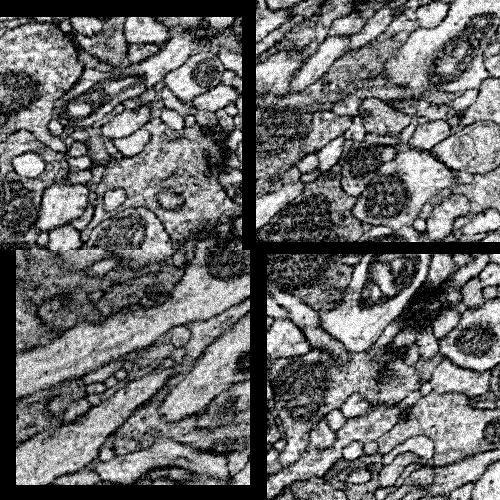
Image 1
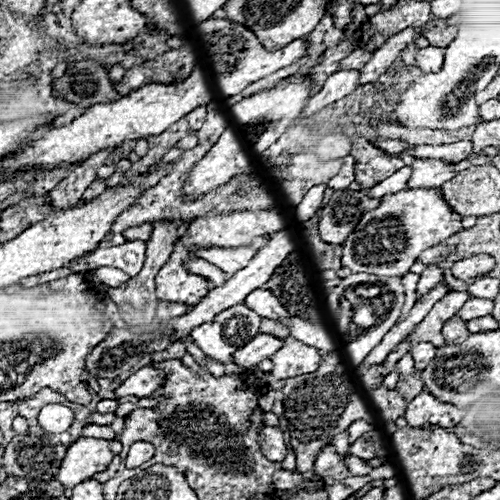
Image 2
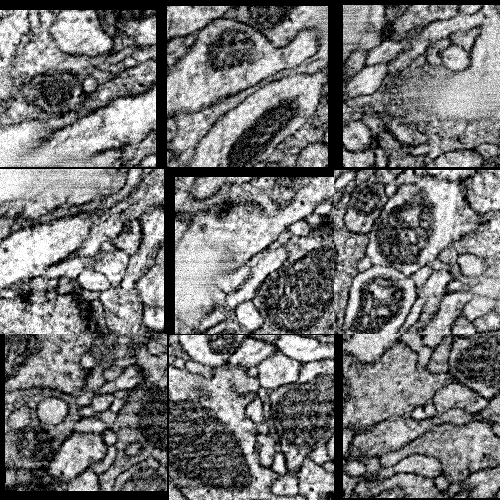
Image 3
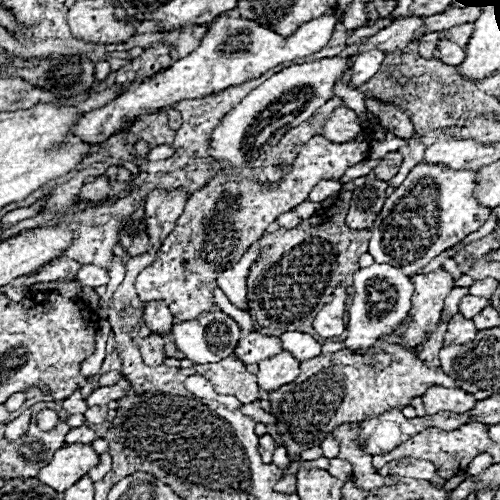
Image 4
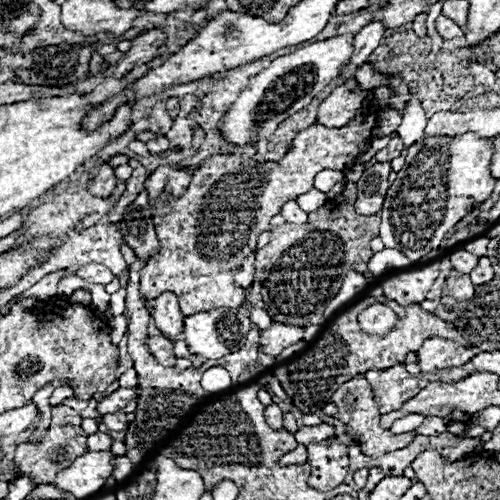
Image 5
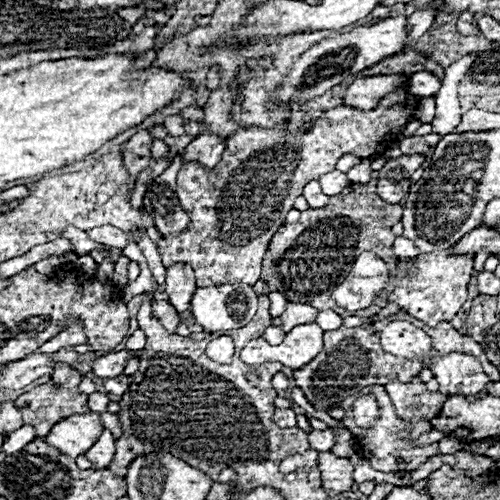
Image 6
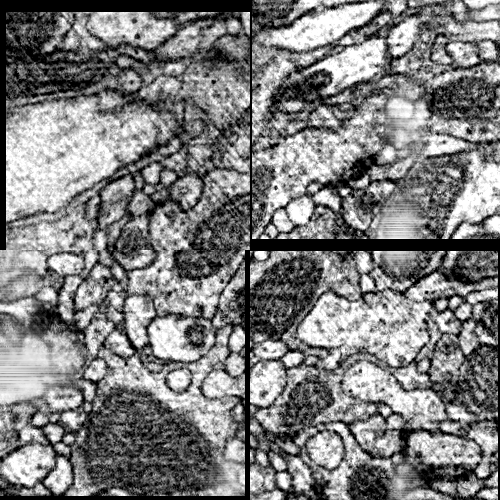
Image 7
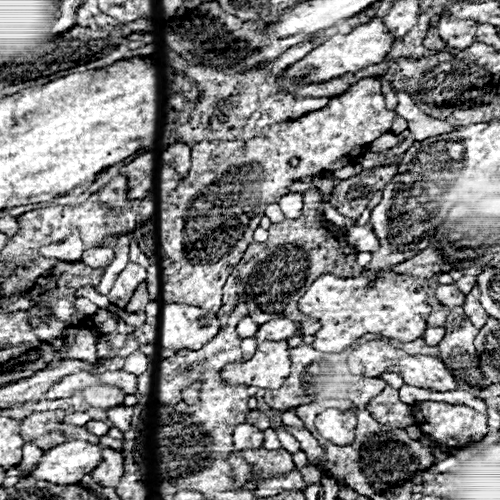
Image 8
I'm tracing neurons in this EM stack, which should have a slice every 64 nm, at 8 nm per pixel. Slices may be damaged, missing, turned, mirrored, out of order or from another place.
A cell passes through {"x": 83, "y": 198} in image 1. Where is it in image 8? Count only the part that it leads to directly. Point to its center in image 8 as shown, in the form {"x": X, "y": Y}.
{"x": 67, "y": 464}

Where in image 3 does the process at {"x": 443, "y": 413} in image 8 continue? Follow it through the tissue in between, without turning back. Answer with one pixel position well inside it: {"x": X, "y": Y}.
{"x": 465, "y": 450}

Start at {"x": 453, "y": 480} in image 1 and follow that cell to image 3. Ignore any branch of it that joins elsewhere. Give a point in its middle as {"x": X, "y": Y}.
{"x": 485, "y": 486}

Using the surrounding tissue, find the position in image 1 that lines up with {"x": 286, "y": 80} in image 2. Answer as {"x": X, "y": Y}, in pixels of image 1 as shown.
{"x": 290, "y": 37}

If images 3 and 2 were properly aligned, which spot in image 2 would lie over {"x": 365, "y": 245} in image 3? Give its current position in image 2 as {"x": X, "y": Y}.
{"x": 342, "y": 254}

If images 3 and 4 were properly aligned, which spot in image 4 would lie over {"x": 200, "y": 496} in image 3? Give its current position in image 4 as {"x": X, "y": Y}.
{"x": 199, "y": 495}

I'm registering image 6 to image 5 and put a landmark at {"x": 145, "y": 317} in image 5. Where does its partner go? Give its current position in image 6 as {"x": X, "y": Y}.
{"x": 158, "y": 284}

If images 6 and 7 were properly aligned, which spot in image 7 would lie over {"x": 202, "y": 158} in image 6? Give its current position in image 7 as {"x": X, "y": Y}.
{"x": 175, "y": 206}

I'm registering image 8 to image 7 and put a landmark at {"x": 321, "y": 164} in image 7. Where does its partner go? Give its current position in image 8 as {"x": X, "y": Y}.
{"x": 312, "y": 156}

